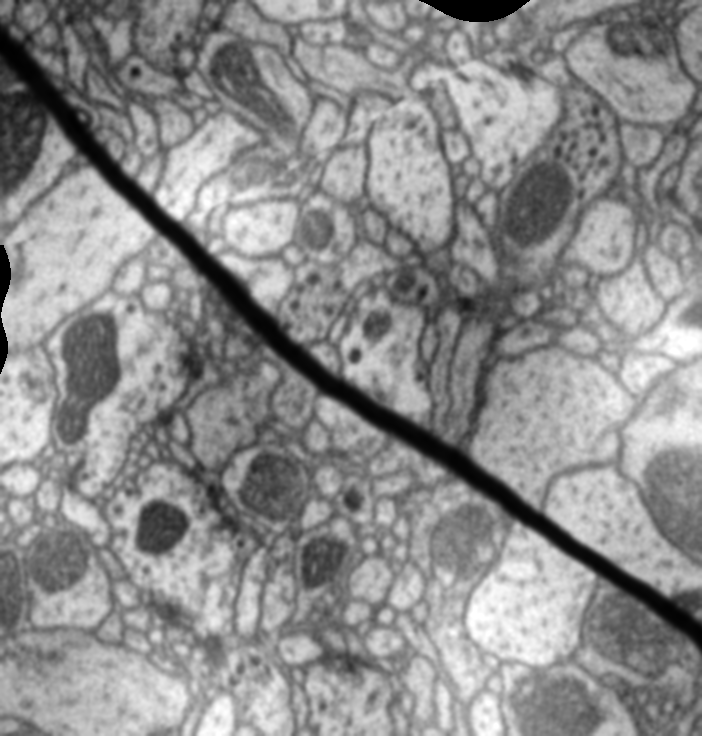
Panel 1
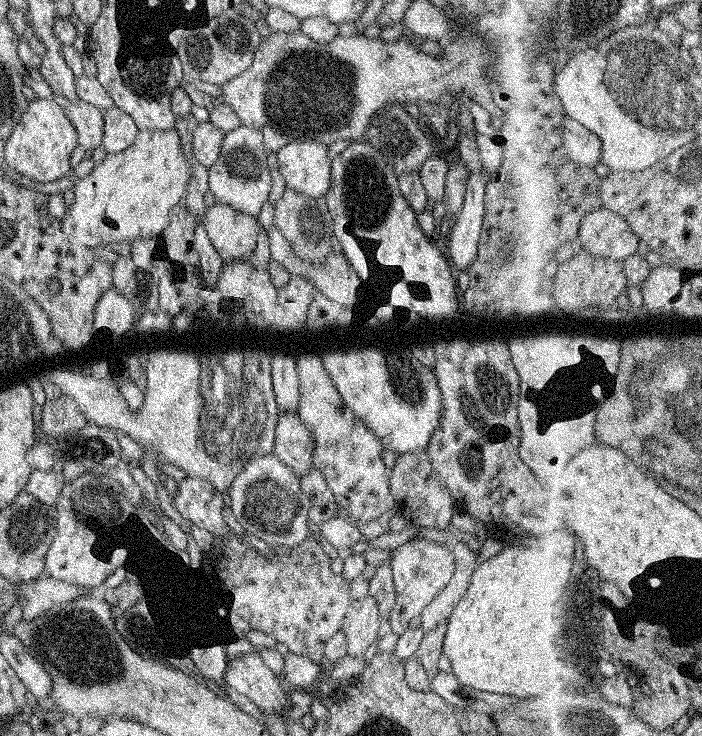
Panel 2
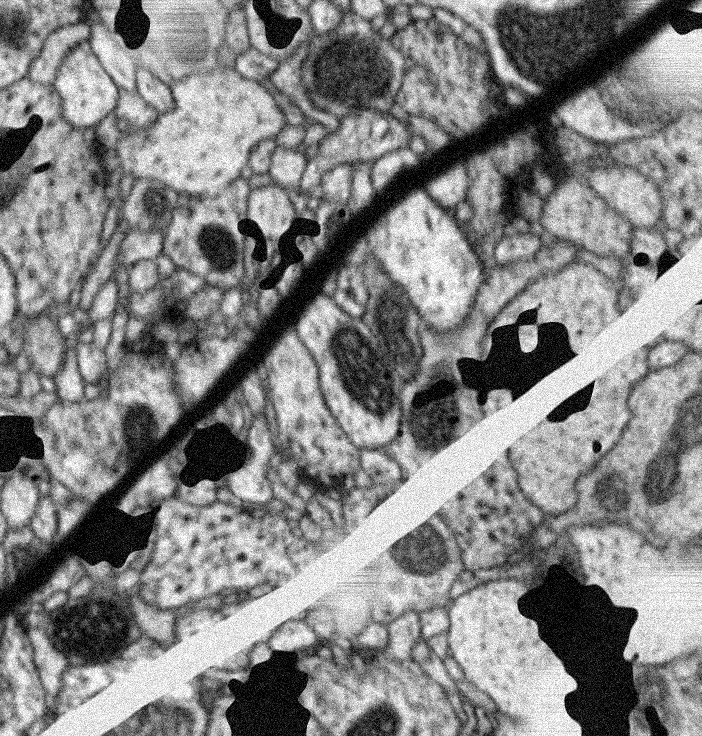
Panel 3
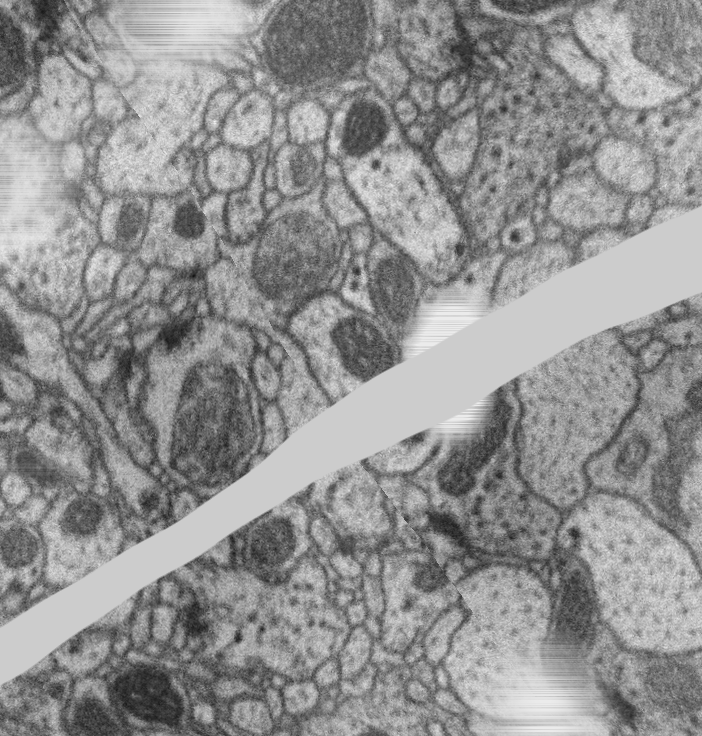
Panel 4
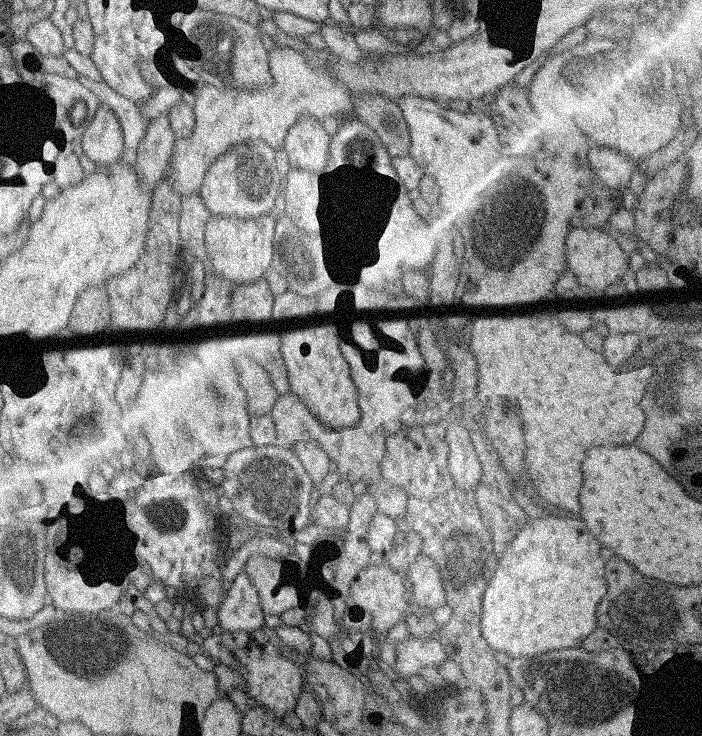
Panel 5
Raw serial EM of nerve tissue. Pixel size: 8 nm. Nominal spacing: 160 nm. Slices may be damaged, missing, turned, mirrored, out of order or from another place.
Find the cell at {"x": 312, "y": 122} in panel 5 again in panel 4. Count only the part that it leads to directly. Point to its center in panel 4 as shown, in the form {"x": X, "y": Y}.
{"x": 307, "y": 123}

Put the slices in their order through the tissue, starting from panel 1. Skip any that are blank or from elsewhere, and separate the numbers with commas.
1, 5, 2, 4, 3

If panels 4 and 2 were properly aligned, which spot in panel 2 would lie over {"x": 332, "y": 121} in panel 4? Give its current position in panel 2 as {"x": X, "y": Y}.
{"x": 330, "y": 186}

